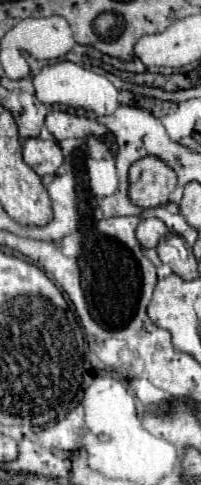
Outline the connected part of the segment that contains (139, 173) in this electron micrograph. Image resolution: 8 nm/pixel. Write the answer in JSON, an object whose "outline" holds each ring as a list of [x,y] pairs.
{"outline":[[[145,156],[129,168],[129,200],[139,208],[167,204],[175,186],[175,172],[155,156]]]}

